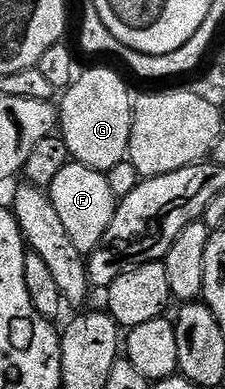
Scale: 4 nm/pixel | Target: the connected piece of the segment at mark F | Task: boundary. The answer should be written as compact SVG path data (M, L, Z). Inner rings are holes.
M68 163L57 171L57 179L53 179L49 196L77 251L90 255L101 239L105 239L105 231L109 231L109 223L113 223L115 214L117 198L109 187L107 175L78 163Z

